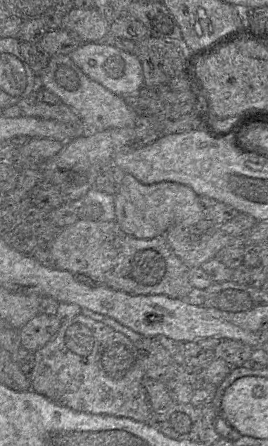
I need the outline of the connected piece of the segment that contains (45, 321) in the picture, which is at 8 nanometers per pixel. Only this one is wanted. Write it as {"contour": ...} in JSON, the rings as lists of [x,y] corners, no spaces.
{"contour":[[[39,313],[18,331],[22,347],[37,351],[59,331],[61,321],[55,316]]]}

